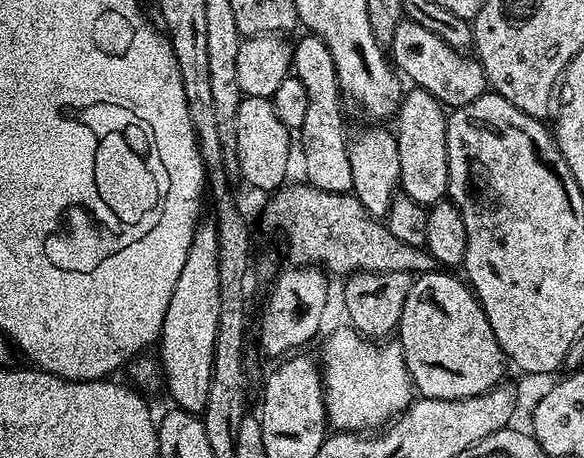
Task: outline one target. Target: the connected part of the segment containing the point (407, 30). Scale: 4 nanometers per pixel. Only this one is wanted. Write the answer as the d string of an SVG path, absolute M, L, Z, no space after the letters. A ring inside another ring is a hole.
M402 20L398 28L394 28L390 58L394 66L396 61L395 69L401 75L404 73L413 87L424 89L448 108L470 104L489 89L488 77L479 58L464 53L468 52L446 44L446 40L434 36L434 32L426 32L422 24Z

